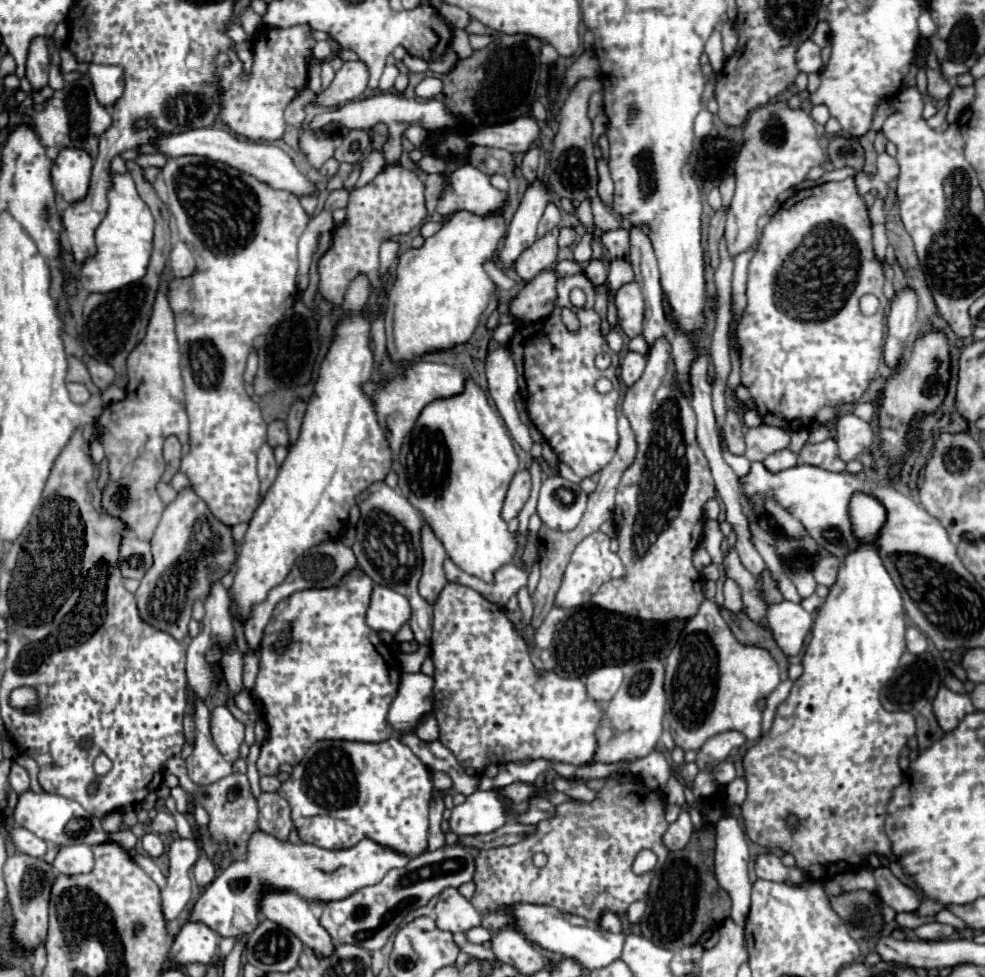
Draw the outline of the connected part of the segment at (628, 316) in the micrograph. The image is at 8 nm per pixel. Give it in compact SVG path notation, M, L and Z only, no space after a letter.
M636 283L622 285L616 293L618 307L618 327L632 339L642 333L644 321L644 297Z

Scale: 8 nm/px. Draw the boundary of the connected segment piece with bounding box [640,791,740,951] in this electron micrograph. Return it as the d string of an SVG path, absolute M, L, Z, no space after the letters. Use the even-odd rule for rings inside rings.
M718 791L712 797L706 797L704 807L702 827L694 829L692 839L684 849L668 853L668 859L656 875L654 885L650 885L646 913L640 921L642 935L670 951L698 943L704 933L718 931L730 915L730 897L714 877L714 831L716 821L726 815L738 817L740 811L736 805L728 805L726 791Z

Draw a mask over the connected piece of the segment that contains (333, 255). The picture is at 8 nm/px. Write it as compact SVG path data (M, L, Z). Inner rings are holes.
M388 165L376 175L366 187L352 191L346 207L346 225L334 229L334 243L318 263L320 293L332 303L340 305L348 283L364 271L374 287L370 305L376 303L380 277L378 277L378 245L390 235L410 233L423 224L427 211L425 207L425 186L419 177L406 171L402 165Z

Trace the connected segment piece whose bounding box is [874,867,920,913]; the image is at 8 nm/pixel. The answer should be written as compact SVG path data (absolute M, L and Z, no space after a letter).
M876 867L874 877L878 883L878 895L888 907L892 907L894 911L906 911L906 913L912 913L918 909L920 897L910 887L906 887L898 877L894 877L888 867Z

